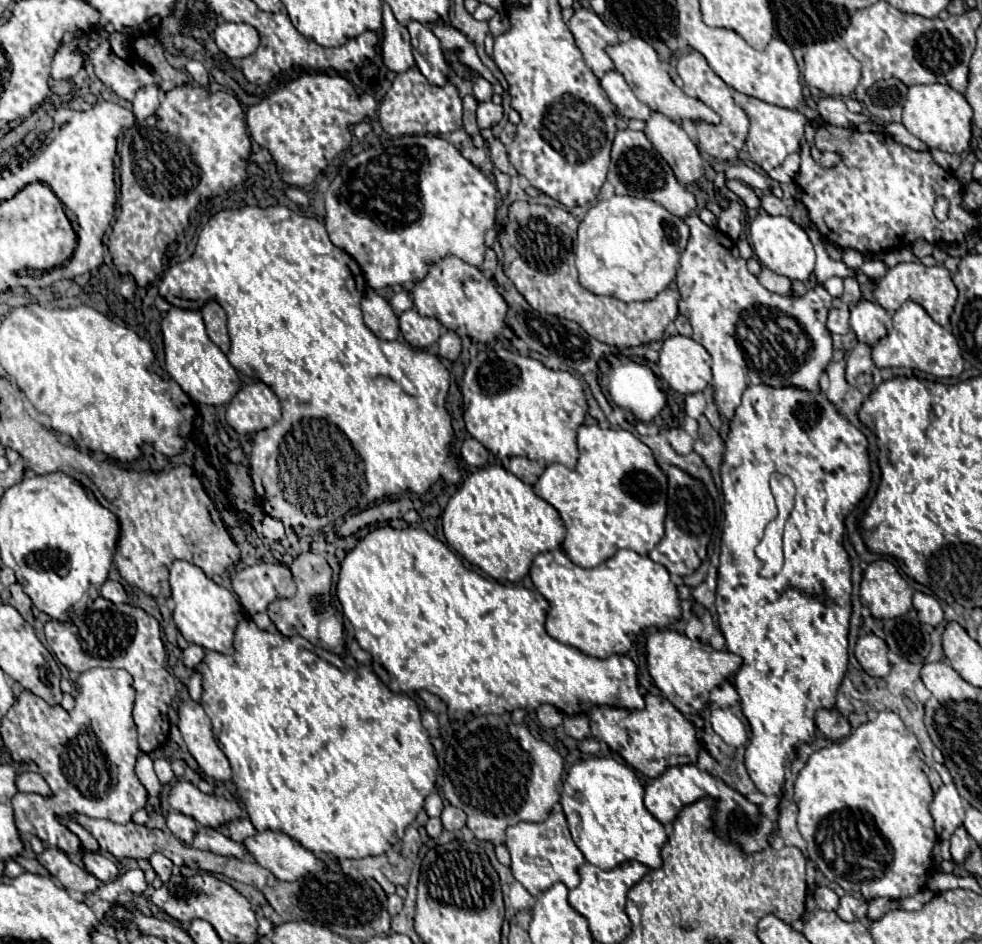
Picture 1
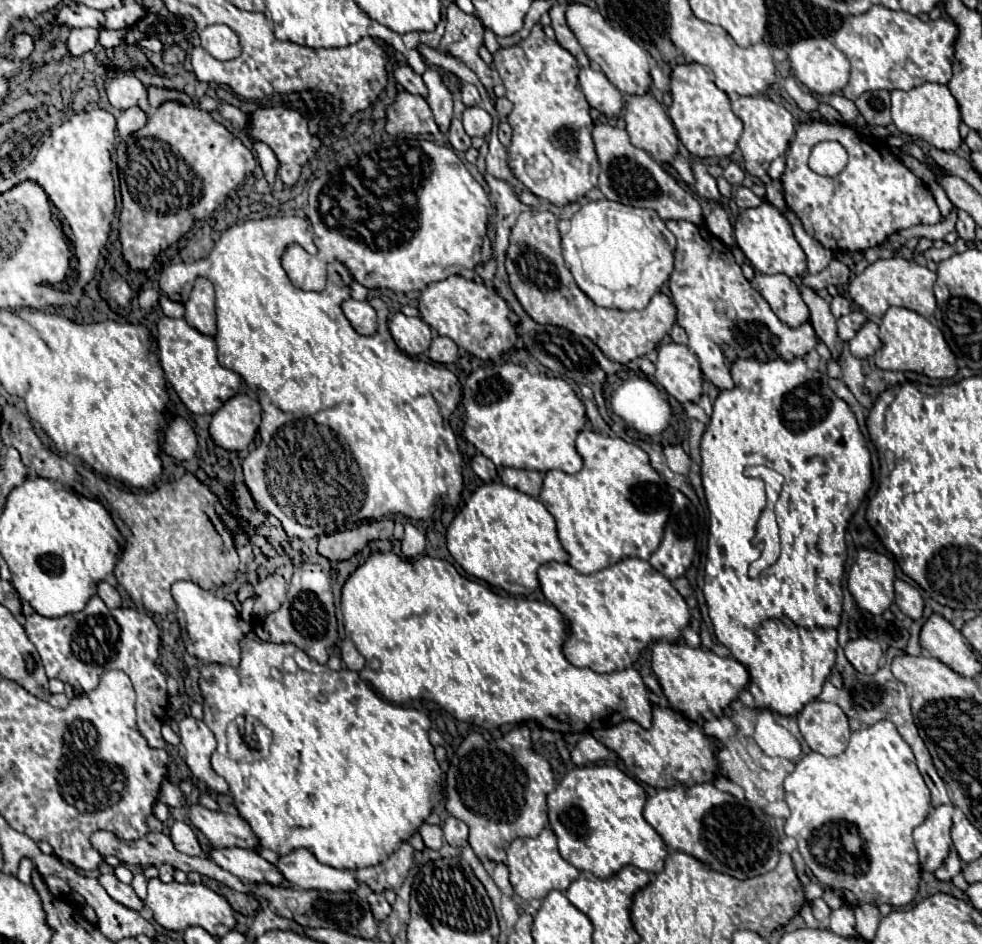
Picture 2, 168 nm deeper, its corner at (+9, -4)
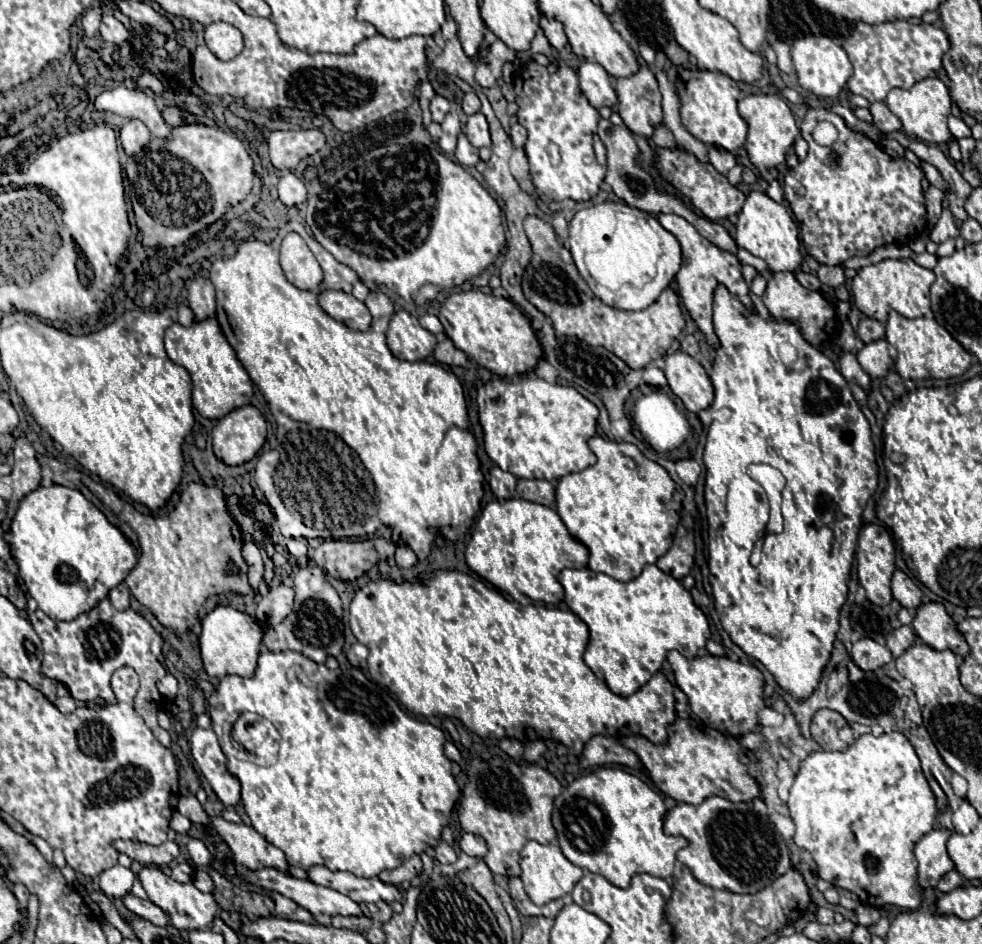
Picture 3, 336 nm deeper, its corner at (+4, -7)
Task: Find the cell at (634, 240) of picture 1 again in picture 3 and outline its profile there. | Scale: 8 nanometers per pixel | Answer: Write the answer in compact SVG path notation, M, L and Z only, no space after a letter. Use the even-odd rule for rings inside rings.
M602 202L590 208L584 208L574 214L570 222L570 252L574 258L574 264L584 278L584 282L590 286L590 290L608 306L618 310L630 310L638 312L654 304L664 288L672 282L676 272L682 266L682 254L678 240L660 226L656 216L642 212L638 208L630 208L624 202Z

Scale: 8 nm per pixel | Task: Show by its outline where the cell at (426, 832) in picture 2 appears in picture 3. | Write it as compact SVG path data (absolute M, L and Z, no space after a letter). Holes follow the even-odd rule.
M438 840L438 844L434 846L434 858L438 862L442 862L442 864L450 864L450 862L456 860L456 852L454 852L454 848L448 842Z

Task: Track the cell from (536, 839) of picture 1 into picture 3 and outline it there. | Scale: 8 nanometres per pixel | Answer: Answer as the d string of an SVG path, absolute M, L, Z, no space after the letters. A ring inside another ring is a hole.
M528 842L524 846L524 850L520 854L520 868L522 868L520 878L524 882L524 890L526 890L528 898L538 906L570 894L574 884L582 878L582 870L578 866L574 866L572 862L568 862L558 846L540 844L540 842Z

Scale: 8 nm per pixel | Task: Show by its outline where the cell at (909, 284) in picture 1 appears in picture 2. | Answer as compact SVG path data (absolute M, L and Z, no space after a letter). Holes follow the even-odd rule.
M891 257L891 259L879 259L871 263L863 273L853 275L849 283L849 297L857 307L861 307L867 315L883 317L883 313L889 307L905 307L911 309L927 319L933 317L935 311L935 295L933 295L933 283L935 283L935 273L929 271L927 267L917 265L915 261L907 261L903 257Z

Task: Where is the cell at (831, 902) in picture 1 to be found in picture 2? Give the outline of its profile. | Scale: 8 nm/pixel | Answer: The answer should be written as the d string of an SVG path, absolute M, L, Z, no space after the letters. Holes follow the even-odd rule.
M815 899L815 901L813 901L813 915L815 915L821 923L827 923L829 913L831 913L831 909L827 907L827 903L825 903L823 899Z

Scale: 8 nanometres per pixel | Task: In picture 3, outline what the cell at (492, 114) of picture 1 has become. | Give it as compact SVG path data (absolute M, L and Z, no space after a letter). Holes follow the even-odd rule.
M476 112L476 114L468 116L464 134L468 136L468 140L470 140L472 146L476 146L476 148L488 146L490 148L490 130L488 130L486 116L482 112Z

